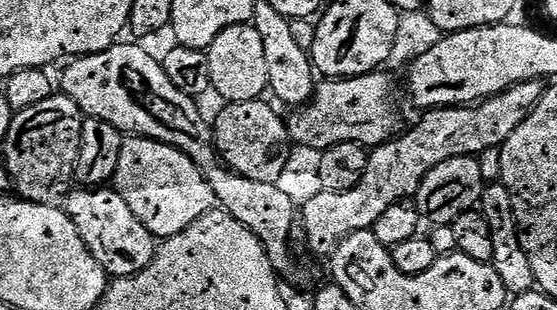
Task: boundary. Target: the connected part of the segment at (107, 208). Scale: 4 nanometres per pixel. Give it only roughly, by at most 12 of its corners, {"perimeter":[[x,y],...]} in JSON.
{"perimeter":[[80,187],[66,210],[109,278],[156,259],[158,239],[112,187]]}

